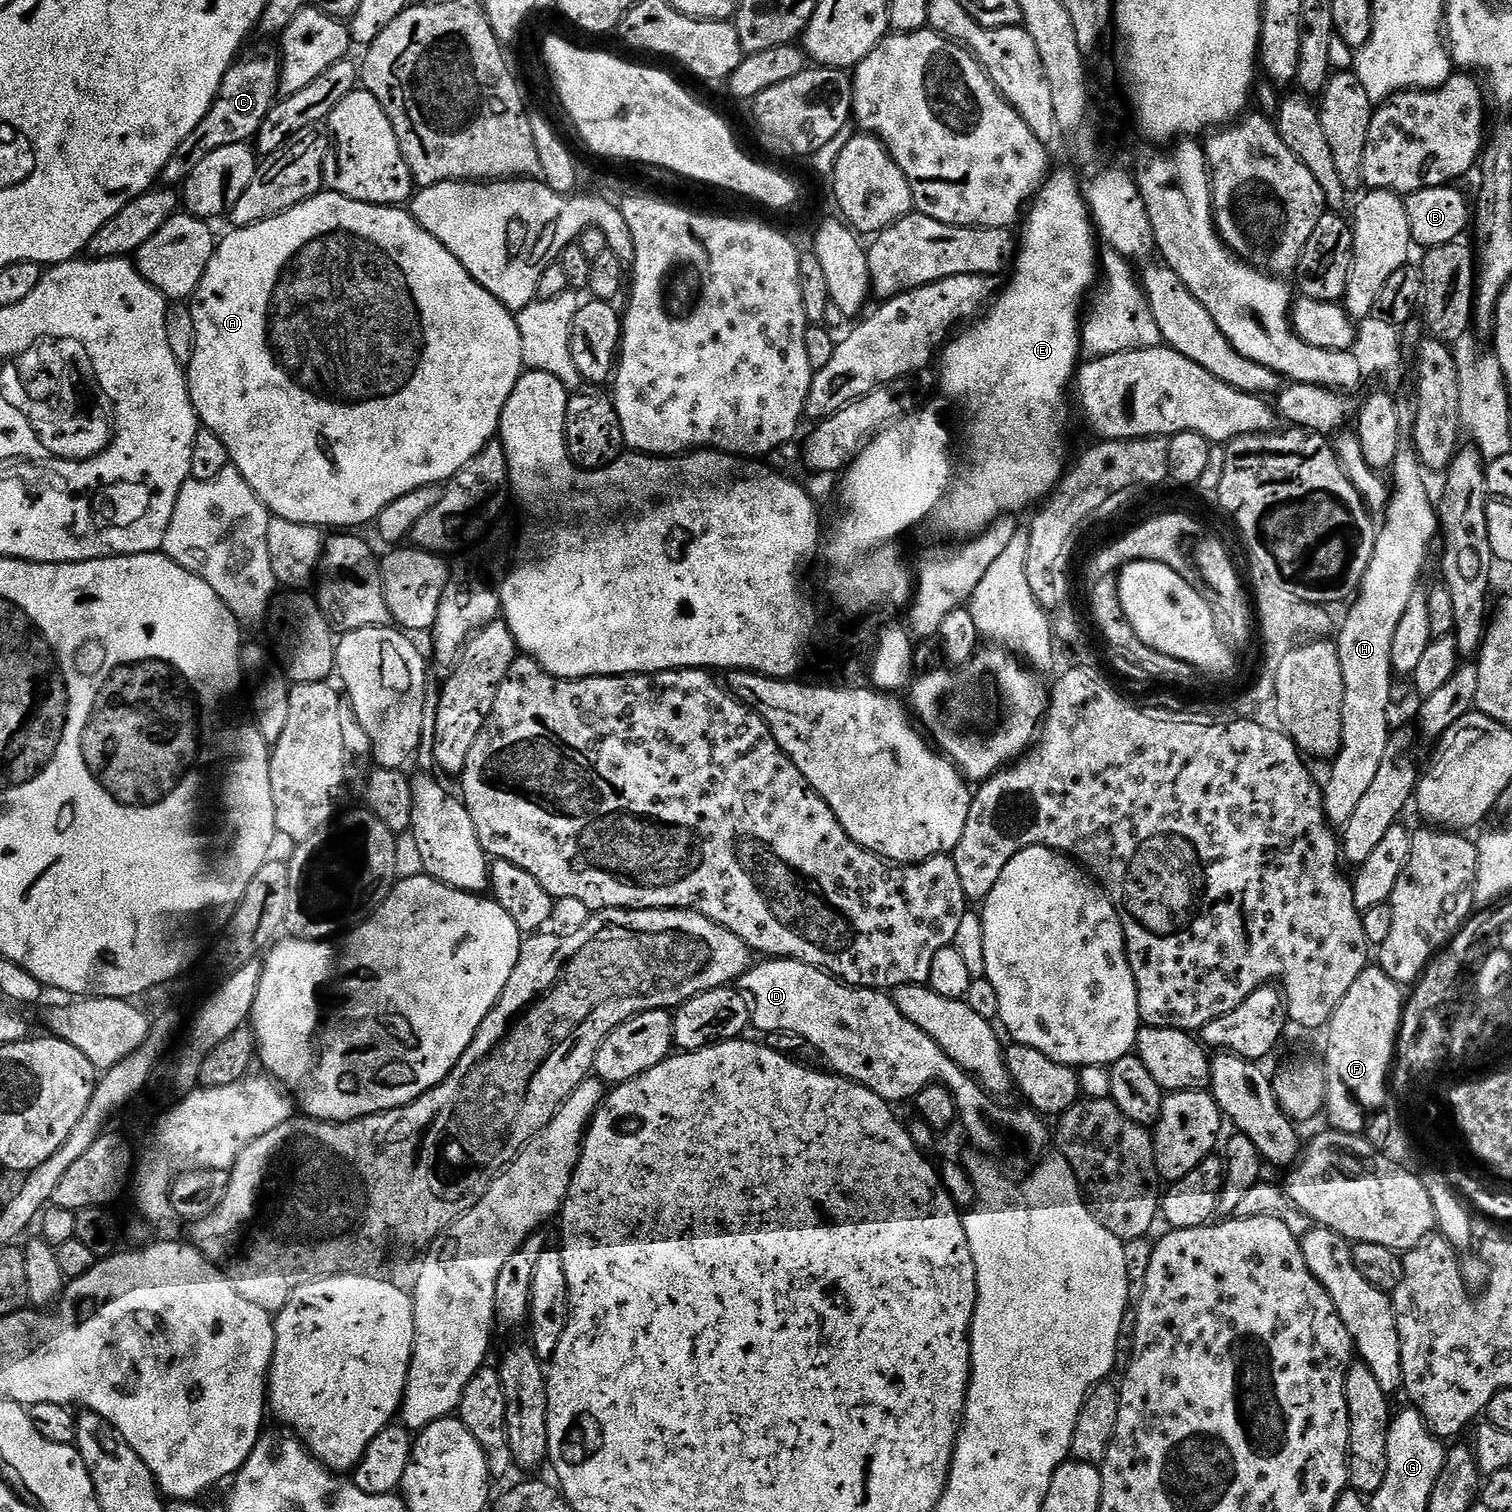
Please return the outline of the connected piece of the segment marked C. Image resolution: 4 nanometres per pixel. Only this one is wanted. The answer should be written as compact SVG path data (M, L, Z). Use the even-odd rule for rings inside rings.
M279 55L252 56L249 60L237 59L224 76L222 86L218 90L216 100L210 106L206 118L194 126L194 130L174 150L170 162L165 166L162 180L168 186L183 185L184 179L206 158L206 154L214 154L221 146L234 146L251 141L256 131L262 126L266 114L278 99L280 91L280 58Z

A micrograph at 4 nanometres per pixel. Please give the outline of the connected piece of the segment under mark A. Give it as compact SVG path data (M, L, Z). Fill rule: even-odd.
M322 190L316 196L286 210L280 216L272 216L269 220L260 220L257 224L237 228L229 233L225 240L223 237L217 243L216 252L210 258L210 266L206 266L206 274L202 274L202 282L196 287L196 295L190 300L196 331L196 345L194 346L194 358L186 365L188 389L201 425L209 428L214 434L218 434L218 438L222 438L222 443L226 445L228 451L231 467L238 469L242 478L246 478L250 490L254 490L254 494L258 494L258 498L267 506L272 516L281 516L290 522L299 524L315 524L316 527L325 530L359 529L356 528L359 524L368 524L371 520L379 521L391 504L408 496L414 490L427 484L443 485L445 482L451 481L452 476L458 474L458 470L462 470L480 454L487 444L493 443L497 439L502 410L506 406L510 394L514 394L514 386L526 371L522 354L522 334L518 334L518 322L513 309L498 302L498 298L494 298L494 294L490 294L490 290L483 288L468 273L466 266L462 266L462 262L458 262L458 258L454 258L454 254L450 254L450 250L446 250L446 246L442 246L442 242L438 242L438 238L434 238L434 234L427 232L403 207L367 204L351 200L337 192Z

